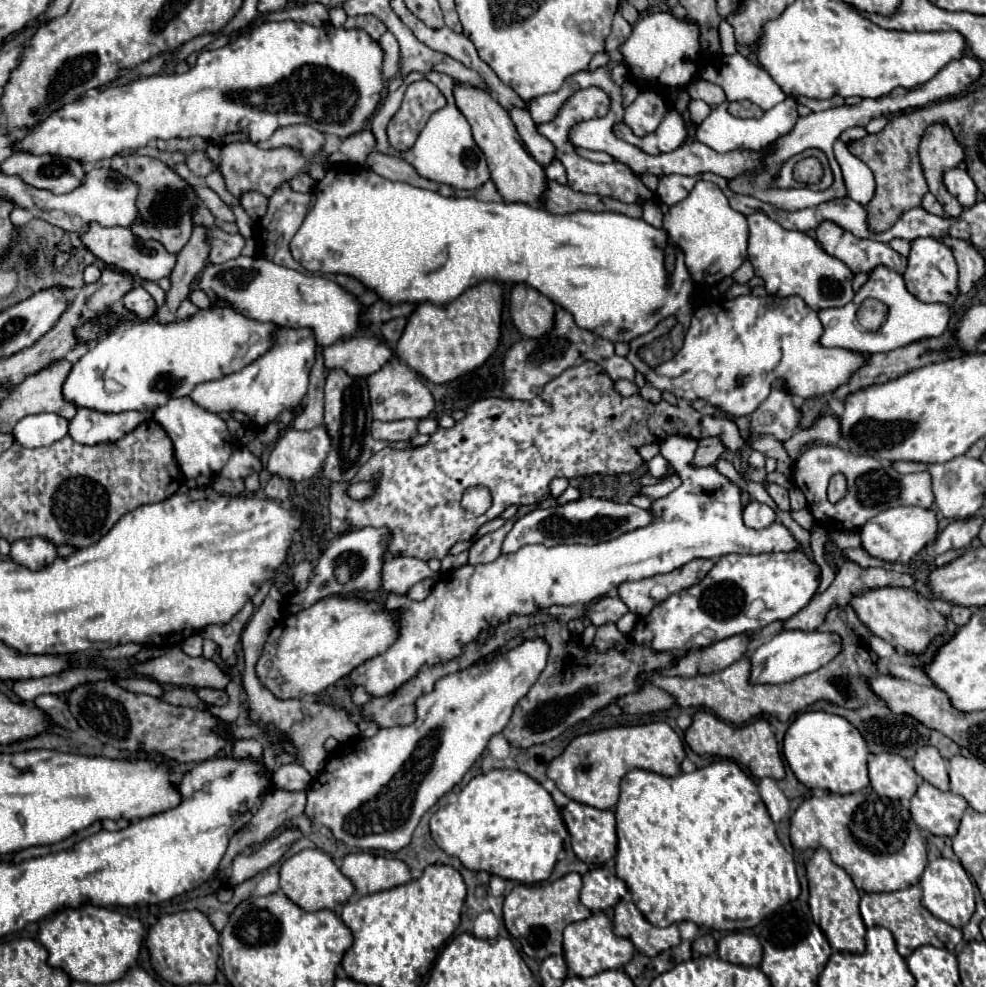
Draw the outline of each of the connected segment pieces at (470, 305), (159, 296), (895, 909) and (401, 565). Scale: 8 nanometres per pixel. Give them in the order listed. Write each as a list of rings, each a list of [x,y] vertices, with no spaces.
[[[483,281],[467,289],[449,305],[419,303],[407,317],[407,325],[395,347],[395,353],[431,383],[453,381],[481,367],[495,351],[501,335],[501,309],[501,287],[491,281]]]
[[[145,281],[145,283],[143,283],[143,287],[153,295],[155,303],[157,303],[157,309],[161,309],[161,305],[165,303],[165,291],[163,291],[157,283],[151,283],[151,281]]]
[[[917,885],[907,887],[903,891],[893,891],[893,893],[863,893],[861,895],[861,917],[867,927],[881,925],[889,929],[893,933],[897,951],[903,957],[909,957],[921,945],[933,945],[933,947],[943,947],[947,951],[955,951],[959,941],[963,939],[961,929],[933,917],[921,905],[921,889]]]
[[[417,557],[389,559],[383,567],[383,589],[387,593],[405,595],[415,583],[419,583],[427,577],[437,577],[429,569],[427,561],[421,561]]]

